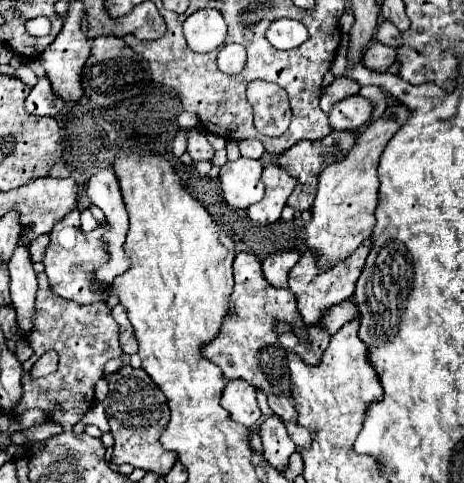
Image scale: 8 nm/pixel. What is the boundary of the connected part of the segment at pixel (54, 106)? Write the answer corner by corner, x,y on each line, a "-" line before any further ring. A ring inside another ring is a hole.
40,77
26,97
26,111
38,117
56,117
64,109
64,101
54,97
48,77

